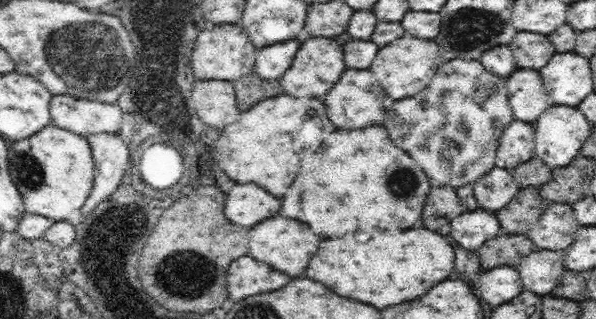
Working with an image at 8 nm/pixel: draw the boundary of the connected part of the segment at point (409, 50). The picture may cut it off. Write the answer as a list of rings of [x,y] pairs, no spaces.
[[[405,33],[403,37],[395,39],[391,45],[383,47],[377,53],[377,57],[371,65],[371,73],[375,75],[379,85],[383,89],[387,89],[385,93],[391,99],[397,101],[397,99],[410,98],[417,95],[419,91],[425,89],[431,83],[433,76],[443,62],[438,50],[438,44],[435,41],[419,39]]]

